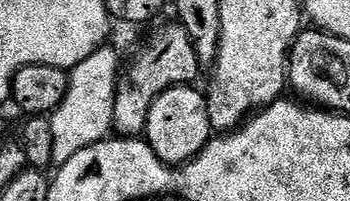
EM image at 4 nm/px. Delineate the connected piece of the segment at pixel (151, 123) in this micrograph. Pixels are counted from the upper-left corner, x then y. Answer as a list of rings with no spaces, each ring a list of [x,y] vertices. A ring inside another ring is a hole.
[[[195,85],[175,86],[162,92],[154,104],[150,104],[146,141],[156,155],[170,166],[179,166],[196,157],[208,139],[213,137],[208,99],[196,89]]]

